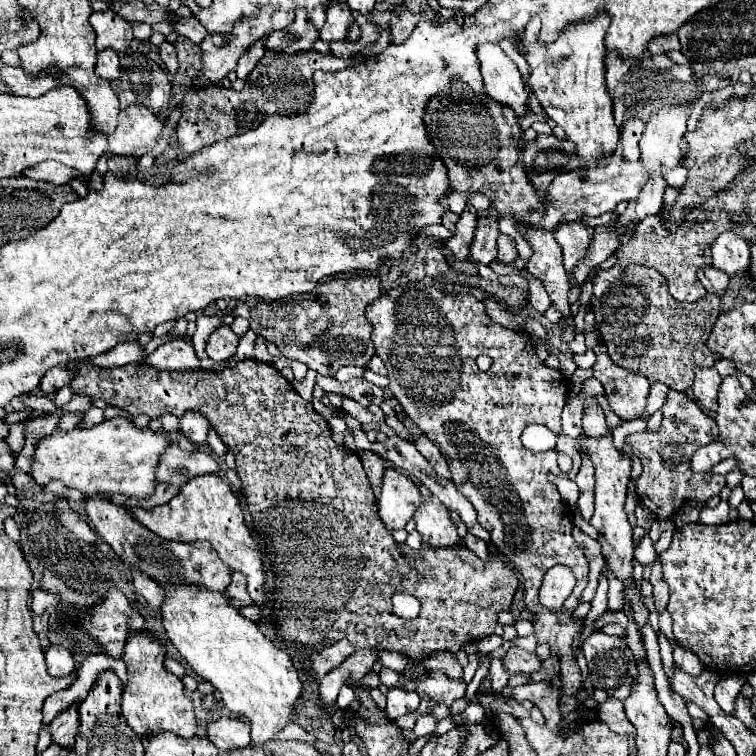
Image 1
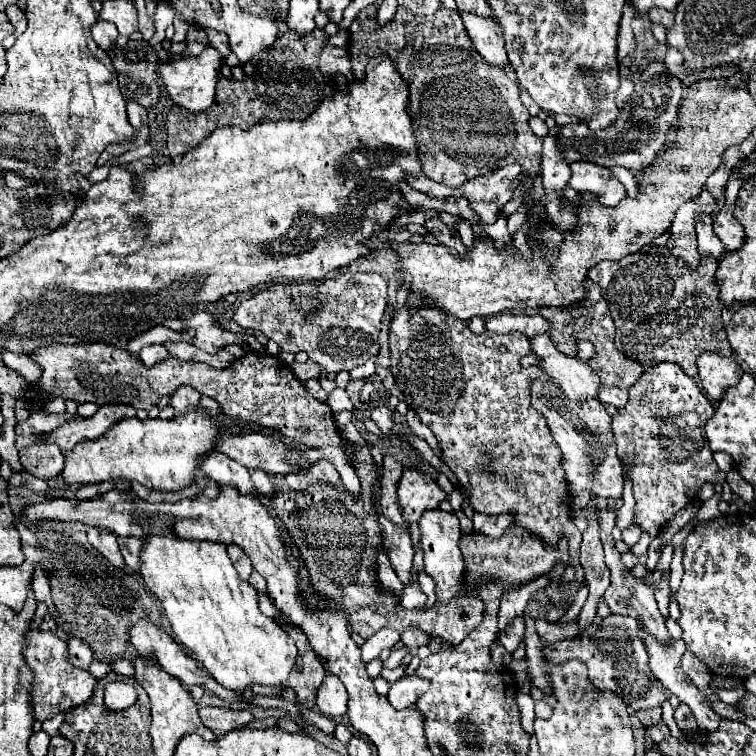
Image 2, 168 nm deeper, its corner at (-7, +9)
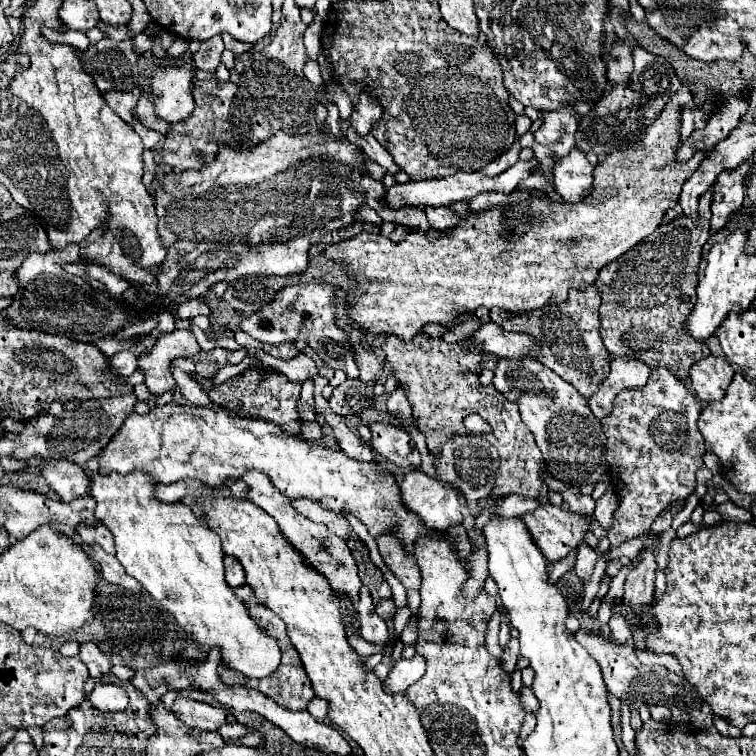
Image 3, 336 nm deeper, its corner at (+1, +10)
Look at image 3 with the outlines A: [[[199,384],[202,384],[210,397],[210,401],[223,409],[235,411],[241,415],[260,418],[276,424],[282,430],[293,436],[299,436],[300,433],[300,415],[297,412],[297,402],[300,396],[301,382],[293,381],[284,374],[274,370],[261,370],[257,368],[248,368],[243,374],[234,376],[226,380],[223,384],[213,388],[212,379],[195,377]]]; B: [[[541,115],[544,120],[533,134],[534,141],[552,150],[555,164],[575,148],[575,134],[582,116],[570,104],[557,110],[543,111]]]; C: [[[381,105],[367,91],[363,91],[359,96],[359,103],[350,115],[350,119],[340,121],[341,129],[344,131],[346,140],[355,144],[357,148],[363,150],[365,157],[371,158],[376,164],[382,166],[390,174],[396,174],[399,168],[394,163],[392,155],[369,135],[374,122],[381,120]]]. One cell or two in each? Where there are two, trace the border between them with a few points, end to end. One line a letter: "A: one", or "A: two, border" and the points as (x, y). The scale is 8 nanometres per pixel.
A: one
B: one
C: two, border (345, 131), (351, 125), (359, 133), (368, 135)

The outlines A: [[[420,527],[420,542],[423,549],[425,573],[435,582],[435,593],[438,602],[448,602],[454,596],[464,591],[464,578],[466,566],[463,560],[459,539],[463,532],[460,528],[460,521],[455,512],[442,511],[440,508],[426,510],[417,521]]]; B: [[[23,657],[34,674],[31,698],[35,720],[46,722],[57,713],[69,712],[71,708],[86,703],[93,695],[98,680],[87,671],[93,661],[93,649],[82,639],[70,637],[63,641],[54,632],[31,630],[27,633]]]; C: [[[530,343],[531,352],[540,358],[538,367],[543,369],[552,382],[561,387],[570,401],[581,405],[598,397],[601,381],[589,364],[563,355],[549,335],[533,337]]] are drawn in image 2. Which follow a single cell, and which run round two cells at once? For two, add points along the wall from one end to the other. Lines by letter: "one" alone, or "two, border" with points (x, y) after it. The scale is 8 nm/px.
A: one
B: two, border (65, 641), (67, 659), (74, 666), (86, 670)
C: one

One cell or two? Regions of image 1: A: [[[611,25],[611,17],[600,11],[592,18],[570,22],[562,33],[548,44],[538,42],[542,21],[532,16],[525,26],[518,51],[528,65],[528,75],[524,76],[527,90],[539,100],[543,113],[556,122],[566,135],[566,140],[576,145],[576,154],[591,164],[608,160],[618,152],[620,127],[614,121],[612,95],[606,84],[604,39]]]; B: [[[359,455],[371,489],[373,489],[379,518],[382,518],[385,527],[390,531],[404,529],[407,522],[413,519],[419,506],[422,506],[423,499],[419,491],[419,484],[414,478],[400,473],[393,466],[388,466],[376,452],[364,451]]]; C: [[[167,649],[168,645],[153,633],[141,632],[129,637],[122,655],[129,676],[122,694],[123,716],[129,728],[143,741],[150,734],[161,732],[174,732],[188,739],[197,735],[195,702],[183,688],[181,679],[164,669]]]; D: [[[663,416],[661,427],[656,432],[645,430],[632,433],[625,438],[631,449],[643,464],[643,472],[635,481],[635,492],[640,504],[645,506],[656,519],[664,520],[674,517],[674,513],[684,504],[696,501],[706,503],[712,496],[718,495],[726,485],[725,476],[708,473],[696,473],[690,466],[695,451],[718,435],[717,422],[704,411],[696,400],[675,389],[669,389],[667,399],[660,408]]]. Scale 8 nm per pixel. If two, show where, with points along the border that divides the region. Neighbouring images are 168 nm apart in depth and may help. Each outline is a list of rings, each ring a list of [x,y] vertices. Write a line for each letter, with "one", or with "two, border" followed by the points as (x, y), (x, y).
A: one
B: two, border (387, 465), (382, 475), (381, 491), (377, 501)
C: one
D: one

